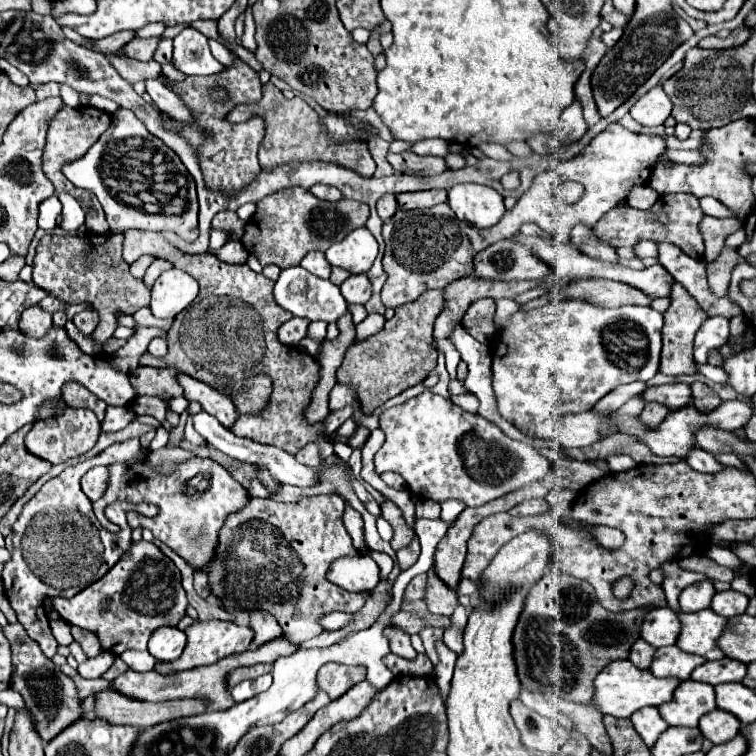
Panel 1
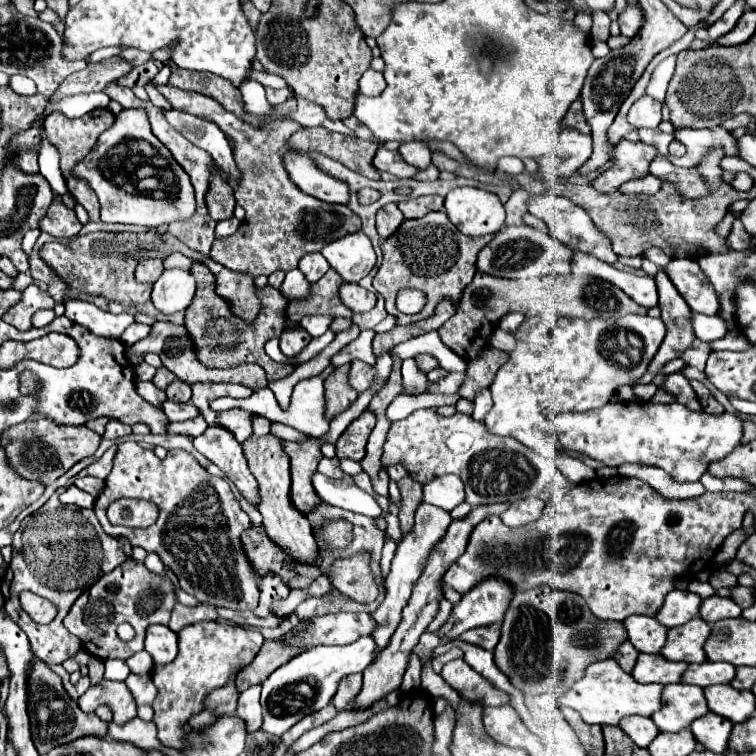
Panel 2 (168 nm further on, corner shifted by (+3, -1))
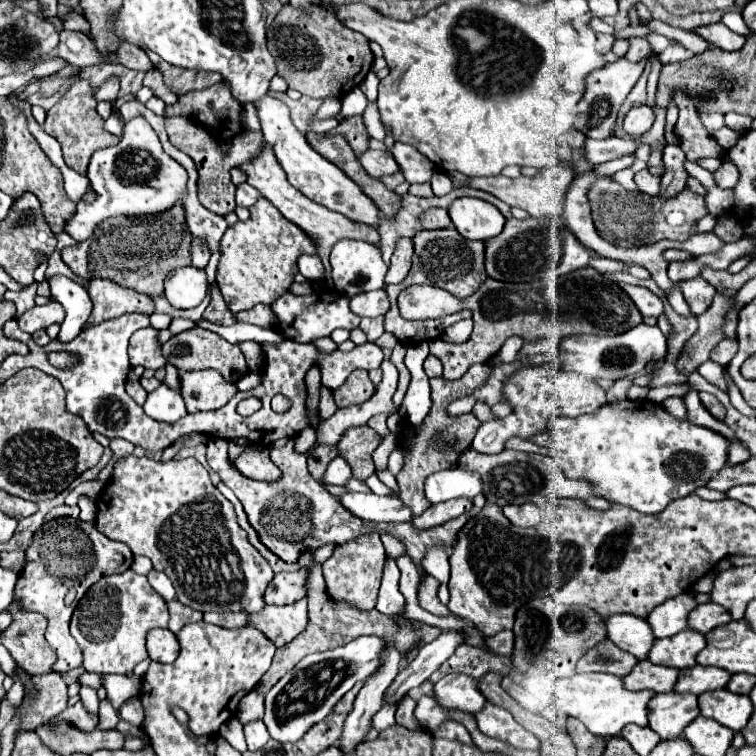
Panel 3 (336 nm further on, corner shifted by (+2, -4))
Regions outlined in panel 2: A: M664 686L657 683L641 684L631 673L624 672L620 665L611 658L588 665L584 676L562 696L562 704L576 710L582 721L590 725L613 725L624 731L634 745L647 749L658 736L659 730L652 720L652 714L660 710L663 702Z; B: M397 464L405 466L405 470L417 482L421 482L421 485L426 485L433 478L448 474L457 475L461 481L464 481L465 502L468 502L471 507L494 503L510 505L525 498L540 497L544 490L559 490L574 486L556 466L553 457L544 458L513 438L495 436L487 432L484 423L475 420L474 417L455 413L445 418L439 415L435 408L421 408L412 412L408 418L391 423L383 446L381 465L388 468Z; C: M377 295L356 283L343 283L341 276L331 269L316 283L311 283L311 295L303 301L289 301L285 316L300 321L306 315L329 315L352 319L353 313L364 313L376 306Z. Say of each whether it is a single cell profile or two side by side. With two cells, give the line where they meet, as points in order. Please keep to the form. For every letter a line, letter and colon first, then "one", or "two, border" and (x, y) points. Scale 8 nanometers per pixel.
A: two, border (650, 717), (630, 714), (624, 716), (616, 724)
B: one
C: two, border (342, 282), (339, 285), (338, 295), (352, 313)

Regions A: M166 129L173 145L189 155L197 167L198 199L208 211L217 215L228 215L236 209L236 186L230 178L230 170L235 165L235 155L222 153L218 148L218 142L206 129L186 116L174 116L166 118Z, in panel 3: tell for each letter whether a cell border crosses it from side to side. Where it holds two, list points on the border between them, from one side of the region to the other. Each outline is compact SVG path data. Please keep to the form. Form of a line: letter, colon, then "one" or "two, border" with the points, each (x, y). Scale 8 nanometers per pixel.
A: one

